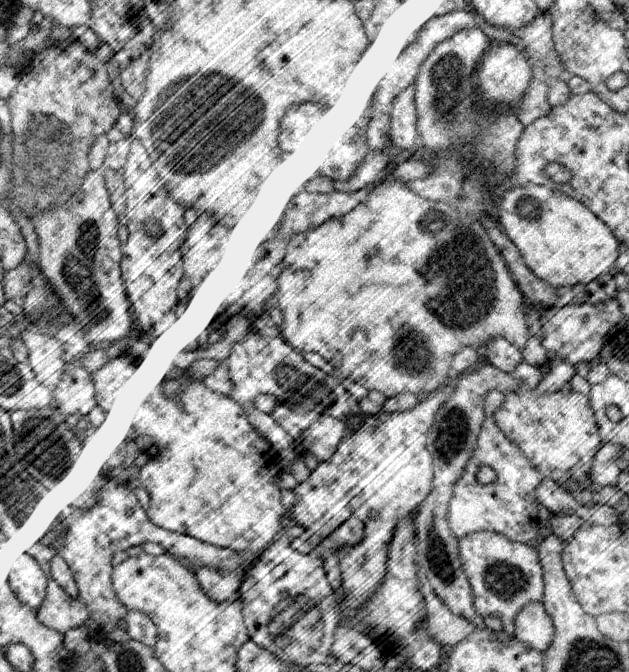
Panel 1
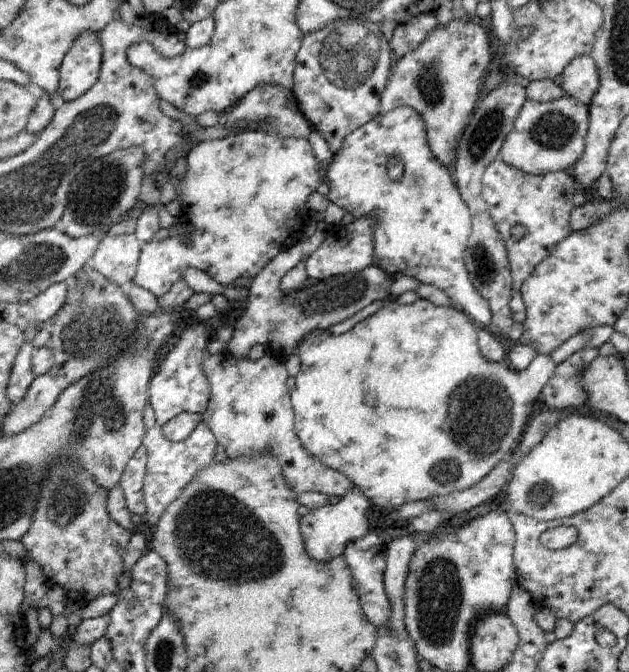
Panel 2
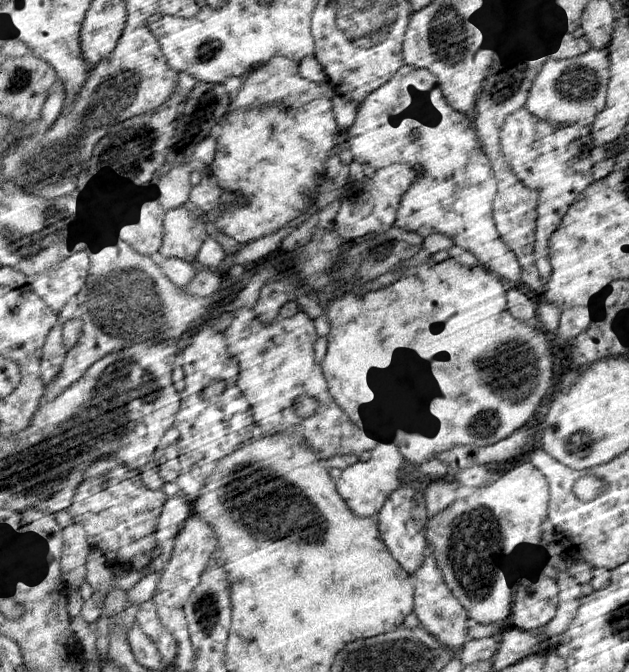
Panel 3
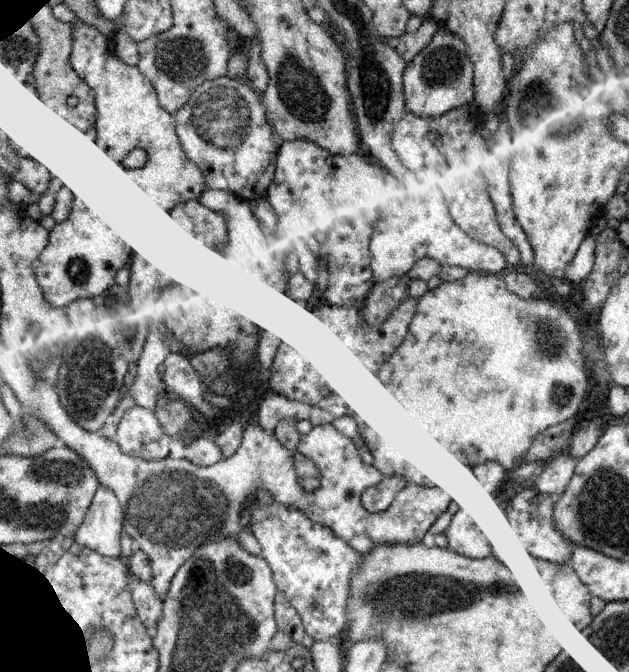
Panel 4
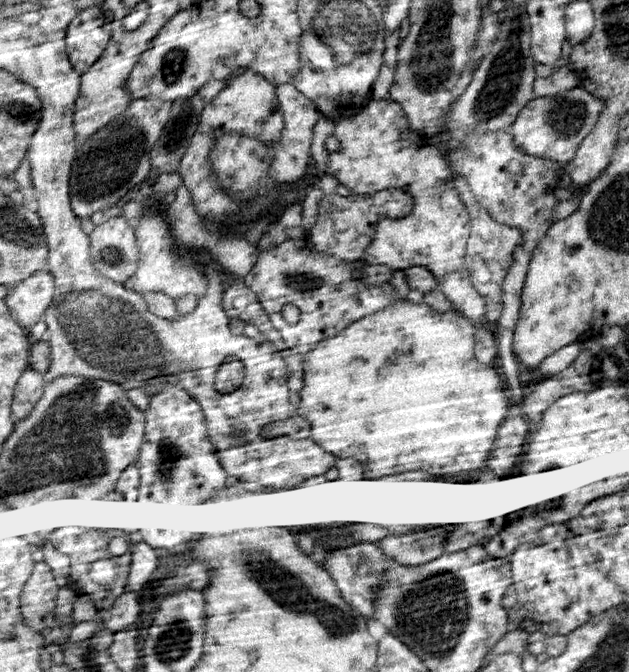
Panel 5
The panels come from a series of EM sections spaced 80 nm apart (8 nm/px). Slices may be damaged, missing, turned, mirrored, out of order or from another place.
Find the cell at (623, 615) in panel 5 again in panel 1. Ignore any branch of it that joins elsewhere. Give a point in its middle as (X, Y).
(588, 47)

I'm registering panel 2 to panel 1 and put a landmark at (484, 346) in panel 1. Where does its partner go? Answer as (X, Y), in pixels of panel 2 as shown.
(508, 356)

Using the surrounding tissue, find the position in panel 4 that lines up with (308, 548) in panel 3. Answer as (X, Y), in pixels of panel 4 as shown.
(457, 614)

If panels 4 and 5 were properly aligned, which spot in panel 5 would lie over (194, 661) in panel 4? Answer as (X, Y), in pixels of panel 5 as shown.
(31, 460)

